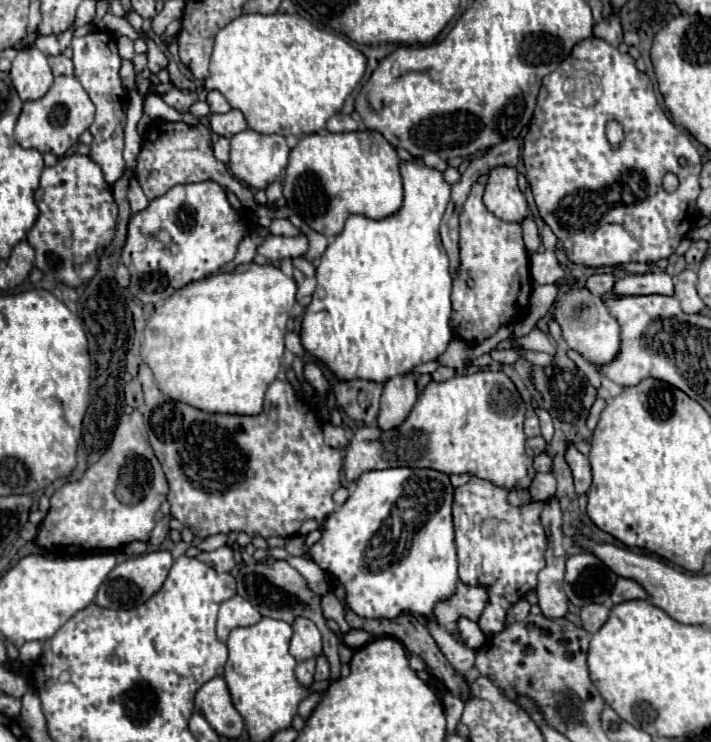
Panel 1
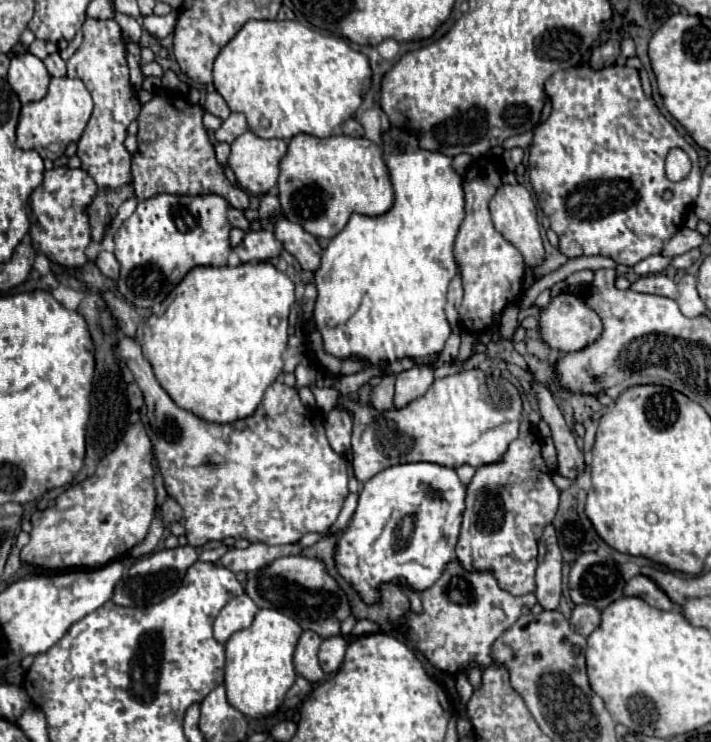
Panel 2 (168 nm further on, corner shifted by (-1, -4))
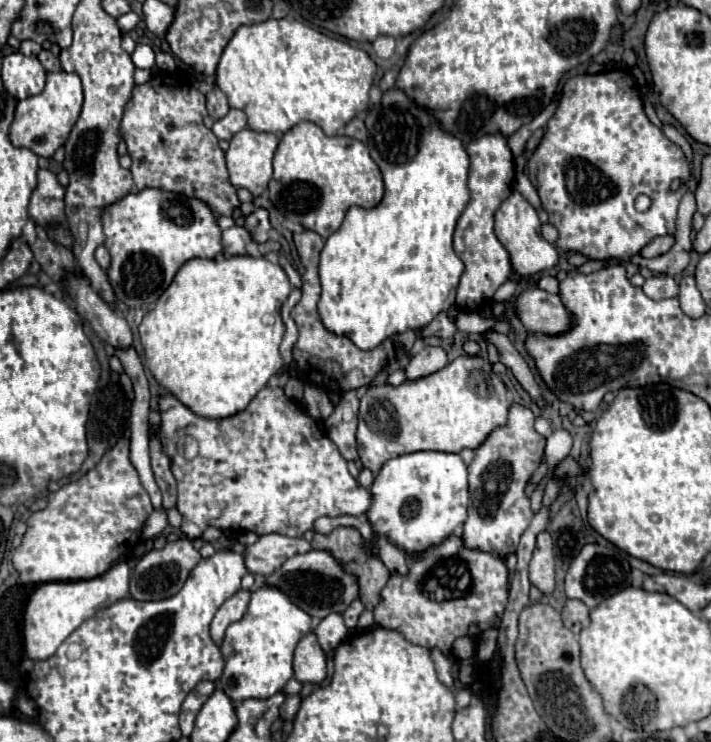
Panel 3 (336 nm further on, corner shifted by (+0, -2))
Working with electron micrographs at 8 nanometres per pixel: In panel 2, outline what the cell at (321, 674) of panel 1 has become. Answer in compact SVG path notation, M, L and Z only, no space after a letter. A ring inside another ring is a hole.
M342 635L338 637L330 637L326 641L322 641L320 645L320 653L318 653L318 659L320 659L320 667L326 675L332 675L338 671L342 659L344 659L344 653L346 653L346 639Z

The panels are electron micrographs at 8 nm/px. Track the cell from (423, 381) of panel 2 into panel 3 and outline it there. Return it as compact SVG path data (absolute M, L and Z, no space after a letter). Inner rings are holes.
M425 347L423 351L419 351L417 355L411 357L409 365L407 365L407 379L419 379L425 375L431 375L439 369L443 369L447 365L447 353L443 347Z

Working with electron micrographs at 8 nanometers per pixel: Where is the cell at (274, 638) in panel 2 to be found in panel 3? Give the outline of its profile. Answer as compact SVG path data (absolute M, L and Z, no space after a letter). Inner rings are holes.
M263 585L251 593L245 615L231 623L221 645L225 659L225 669L219 677L219 687L235 703L243 699L267 699L279 693L285 683L293 677L293 651L299 639L305 633L313 631L313 619L309 613L303 613L285 593ZM237 651L237 655L231 655Z

